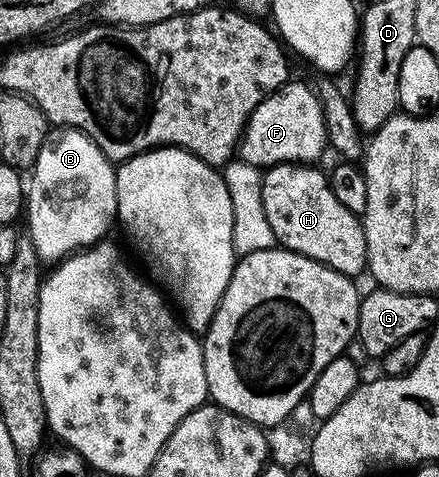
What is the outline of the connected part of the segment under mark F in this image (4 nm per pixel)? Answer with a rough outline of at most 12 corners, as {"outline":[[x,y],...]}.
{"outline":[[290,79],[255,111],[240,160],[317,163],[327,123],[312,84]]}

